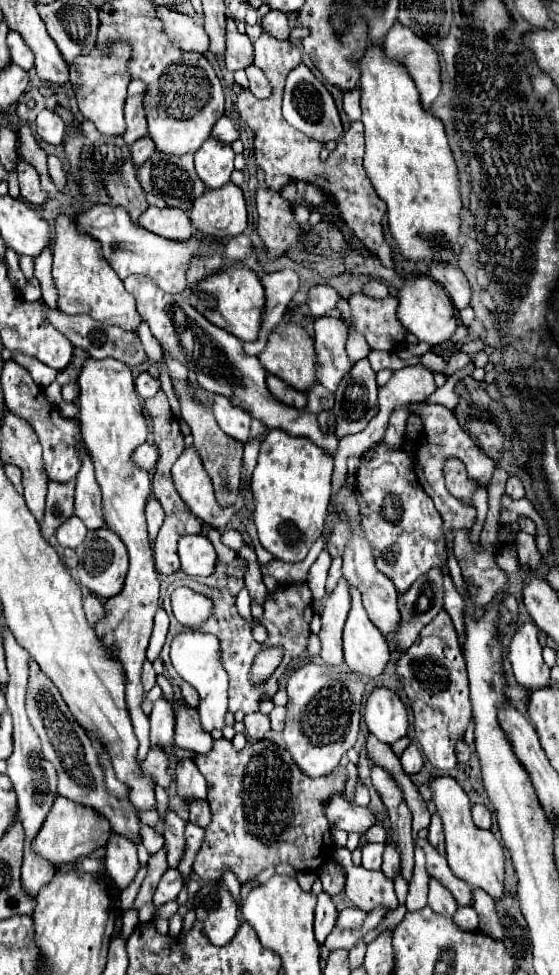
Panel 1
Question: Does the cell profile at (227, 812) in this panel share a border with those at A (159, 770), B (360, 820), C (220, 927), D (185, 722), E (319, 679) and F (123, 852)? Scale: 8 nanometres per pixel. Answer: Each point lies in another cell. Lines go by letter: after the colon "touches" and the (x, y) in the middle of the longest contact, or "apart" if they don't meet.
A: apart
B: touches (324, 810)
C: touches (212, 881)
D: touches (208, 750)
E: touches (303, 771)
F: apart

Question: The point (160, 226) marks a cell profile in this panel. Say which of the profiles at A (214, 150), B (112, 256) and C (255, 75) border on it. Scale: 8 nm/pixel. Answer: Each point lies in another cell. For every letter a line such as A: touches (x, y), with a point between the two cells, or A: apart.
A: apart
B: touches (162, 236)
C: apart

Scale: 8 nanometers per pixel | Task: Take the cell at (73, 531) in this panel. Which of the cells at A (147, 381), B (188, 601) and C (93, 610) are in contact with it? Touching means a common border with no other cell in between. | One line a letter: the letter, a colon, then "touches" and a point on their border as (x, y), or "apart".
A: apart
B: apart
C: apart

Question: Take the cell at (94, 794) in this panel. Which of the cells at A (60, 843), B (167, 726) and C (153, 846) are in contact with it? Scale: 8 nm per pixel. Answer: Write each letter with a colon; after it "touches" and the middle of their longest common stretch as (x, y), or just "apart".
A: touches (89, 806)
B: apart
C: touches (140, 833)

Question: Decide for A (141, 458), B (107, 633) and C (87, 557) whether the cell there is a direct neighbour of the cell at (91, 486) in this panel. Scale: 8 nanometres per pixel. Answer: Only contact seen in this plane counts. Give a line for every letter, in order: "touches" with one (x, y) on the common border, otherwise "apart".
A: apart
B: touches (95, 480)
C: touches (96, 528)

